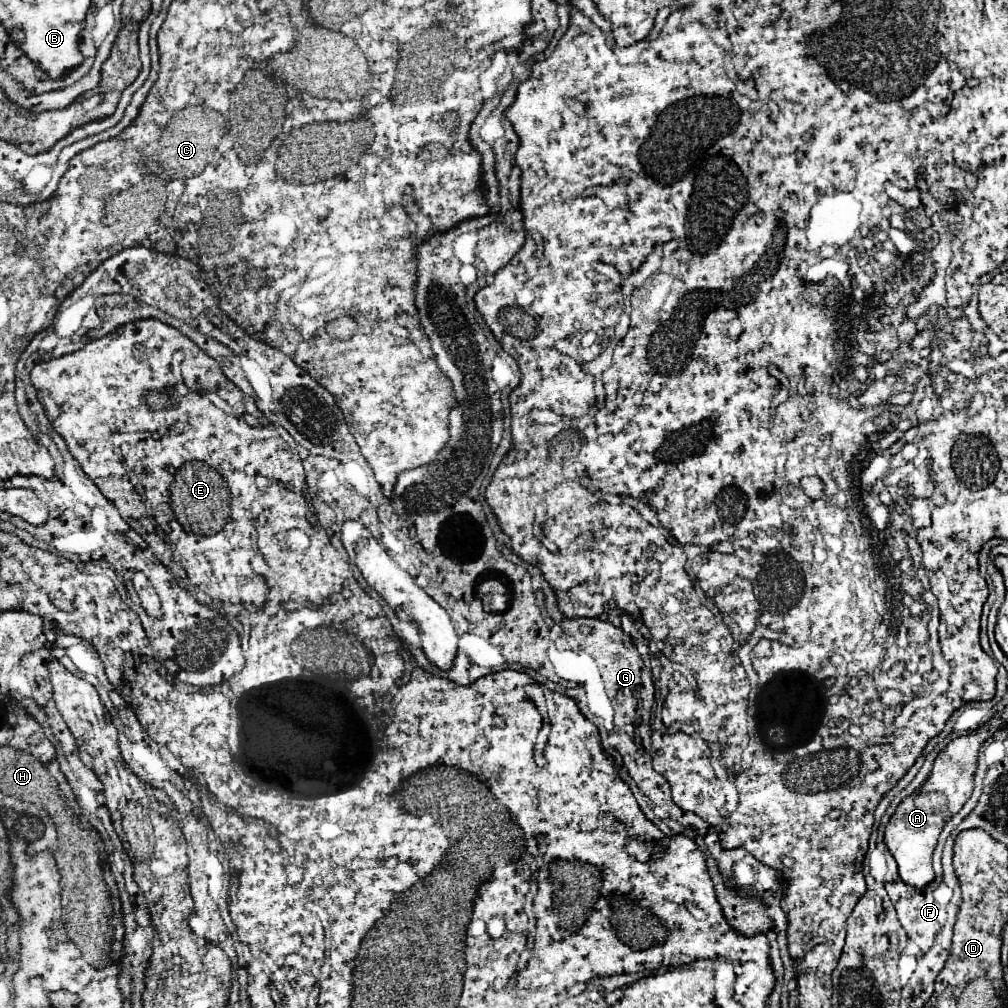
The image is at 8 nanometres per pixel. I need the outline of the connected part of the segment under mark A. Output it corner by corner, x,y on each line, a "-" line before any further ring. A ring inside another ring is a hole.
981,727
973,733
961,735
953,739
935,759
933,771
929,779
921,785
919,791
913,791
903,803
897,807
885,829
885,845
897,861
899,877
903,883
911,887
925,887
935,879
931,857
937,847
939,833
943,825
965,805
973,791
973,773
977,769
977,753
979,747
987,739
981,739

